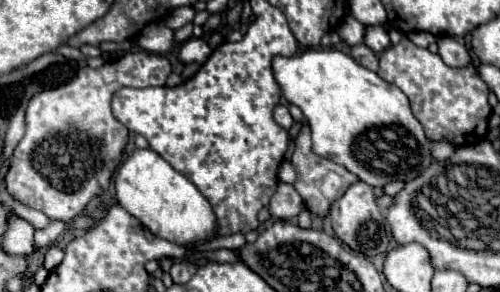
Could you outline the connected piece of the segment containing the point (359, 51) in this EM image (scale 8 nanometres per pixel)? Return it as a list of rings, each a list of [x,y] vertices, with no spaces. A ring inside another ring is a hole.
[[[356,45],[356,47],[352,47],[350,55],[352,55],[360,65],[364,65],[366,69],[378,71],[378,57],[376,57],[376,53],[374,53],[372,49],[368,49],[366,45]]]

